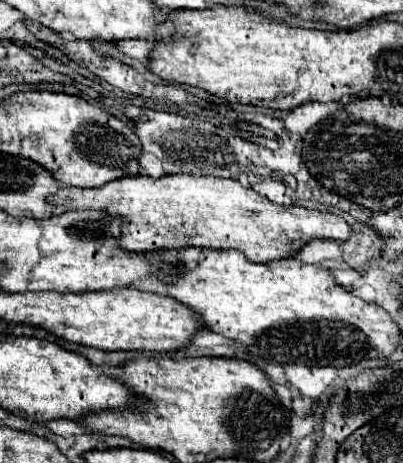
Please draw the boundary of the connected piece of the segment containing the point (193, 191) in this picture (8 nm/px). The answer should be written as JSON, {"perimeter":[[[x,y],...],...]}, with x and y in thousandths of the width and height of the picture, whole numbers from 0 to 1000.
{"perimeter":[[[442,374],[442,378],[412,378],[412,382],[397,382],[397,387],[377,387],[377,382],[352,382],[352,378],[337,378],[337,382],[303,382],[293,391],[273,391],[243,408],[184,408],[184,404],[154,404],[139,421],[124,425],[124,438],[129,443],[164,443],[169,451],[184,451],[184,456],[203,456],[203,451],[258,451],[258,456],[273,456],[283,464],[298,464],[308,469],[308,495],[303,495],[303,512],[298,512],[298,525],[303,525],[303,538],[313,542],[382,542],[382,538],[457,538],[457,533],[521,533],[521,538],[591,538],[600,542],[620,564],[630,568],[665,568],[665,564],[690,564],[690,559],[705,559],[705,555],[725,555],[734,551],[764,521],[774,516],[834,516],[834,521],[859,521],[868,516],[868,508],[878,508],[878,495],[868,482],[859,482],[844,464],[829,464],[829,460],[814,460],[814,456],[789,456],[789,451],[759,451],[749,443],[720,443],[720,447],[705,447],[705,443],[680,443],[670,430],[650,425],[645,417],[635,417],[625,404],[605,404],[596,400],[591,391],[581,387],[551,387],[551,382],[526,382],[526,378],[462,378],[462,374]]]}

